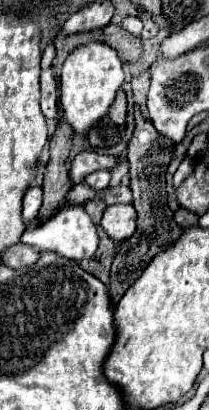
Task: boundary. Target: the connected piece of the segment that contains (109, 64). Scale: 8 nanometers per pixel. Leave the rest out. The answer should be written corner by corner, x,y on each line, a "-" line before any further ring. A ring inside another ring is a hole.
90,41
86,45
76,47
64,61
62,67
62,109
66,121
72,125
72,129
80,135
86,135
88,129
100,121
110,105
114,103
116,91
120,89
124,81
124,69
118,53
100,41

